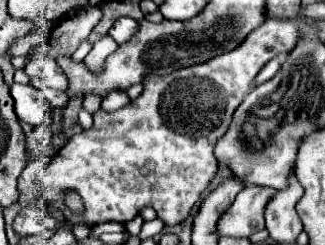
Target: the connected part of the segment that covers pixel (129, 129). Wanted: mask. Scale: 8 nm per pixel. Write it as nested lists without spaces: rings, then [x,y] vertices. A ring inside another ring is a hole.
[[[302,17],[268,19],[264,25],[260,25],[260,29],[254,29],[242,41],[242,45],[238,45],[238,49],[226,51],[206,63],[198,63],[194,67],[186,67],[164,77],[148,75],[142,81],[144,89],[138,99],[130,101],[128,105],[116,111],[104,111],[100,107],[94,113],[94,125],[88,131],[82,131],[68,139],[68,143],[44,167],[34,187],[42,191],[48,205],[60,211],[70,225],[92,227],[104,221],[128,223],[144,207],[152,207],[158,213],[158,219],[162,219],[166,225],[182,223],[216,173],[218,161],[214,157],[214,147],[226,135],[236,107],[250,93],[250,85],[258,75],[258,71],[274,55],[288,53],[296,45],[300,23]],[[66,189],[74,189],[80,193],[86,207],[84,215],[74,215],[66,209],[62,197]]]

